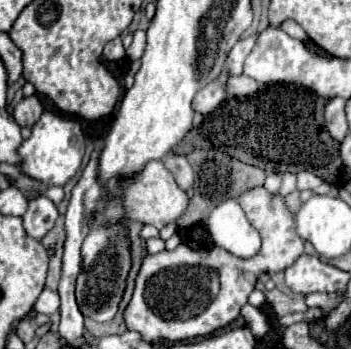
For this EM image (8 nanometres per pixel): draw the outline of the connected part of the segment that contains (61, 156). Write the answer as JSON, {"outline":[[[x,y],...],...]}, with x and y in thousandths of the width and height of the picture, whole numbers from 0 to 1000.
{"outline":[[[123,321],[111,350],[94,361],[94,378],[66,413],[54,418],[54,447],[66,453],[54,481],[71,504],[117,521],[128,539],[145,533],[179,533],[197,510],[214,504],[236,464],[242,436],[242,390],[231,372],[231,355],[202,338],[162,332],[151,321]]]}

